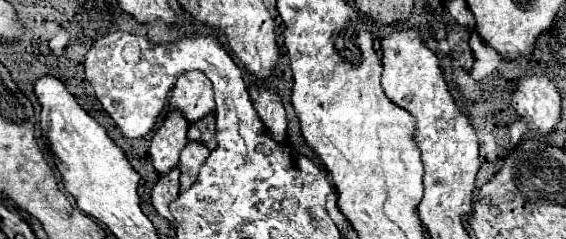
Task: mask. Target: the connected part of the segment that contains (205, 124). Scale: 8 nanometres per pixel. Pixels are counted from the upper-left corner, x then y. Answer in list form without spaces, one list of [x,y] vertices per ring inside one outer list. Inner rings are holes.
[[[214,114],[210,116],[204,116],[202,120],[196,120],[194,124],[190,124],[190,130],[188,130],[188,140],[198,140],[202,144],[206,144],[210,150],[216,146],[216,140],[214,140]]]

